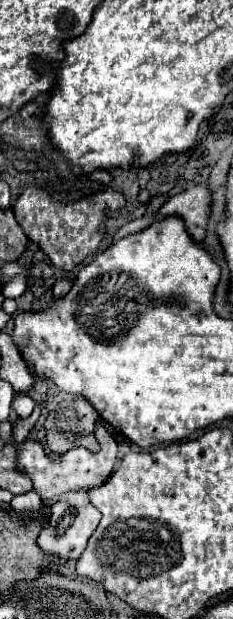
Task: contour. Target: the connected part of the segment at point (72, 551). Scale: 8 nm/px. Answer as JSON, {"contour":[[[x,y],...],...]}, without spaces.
{"contour":[[[86,490],[68,492],[50,506],[48,526],[40,532],[38,546],[42,546],[40,550],[46,554],[54,554],[64,560],[76,560],[82,554],[82,550],[86,548],[86,542],[92,536],[92,532],[96,530],[98,522],[100,522],[100,514],[94,506],[90,506],[90,502],[86,502]]]}

